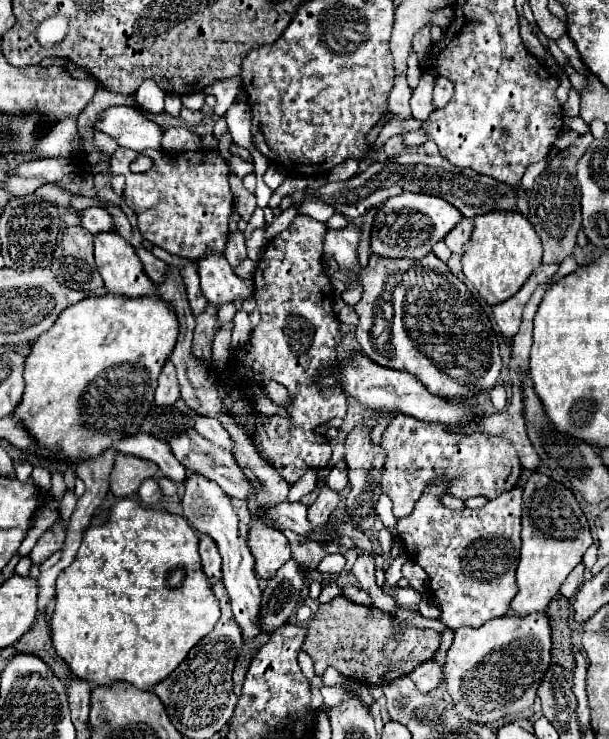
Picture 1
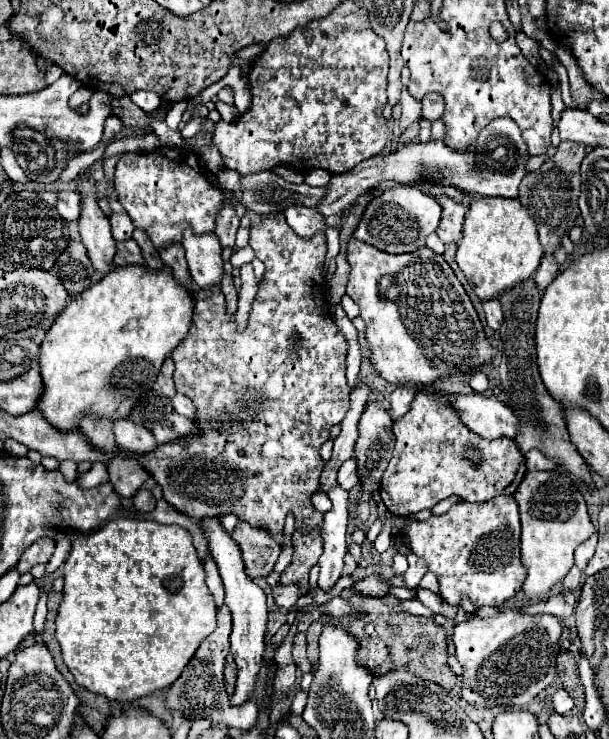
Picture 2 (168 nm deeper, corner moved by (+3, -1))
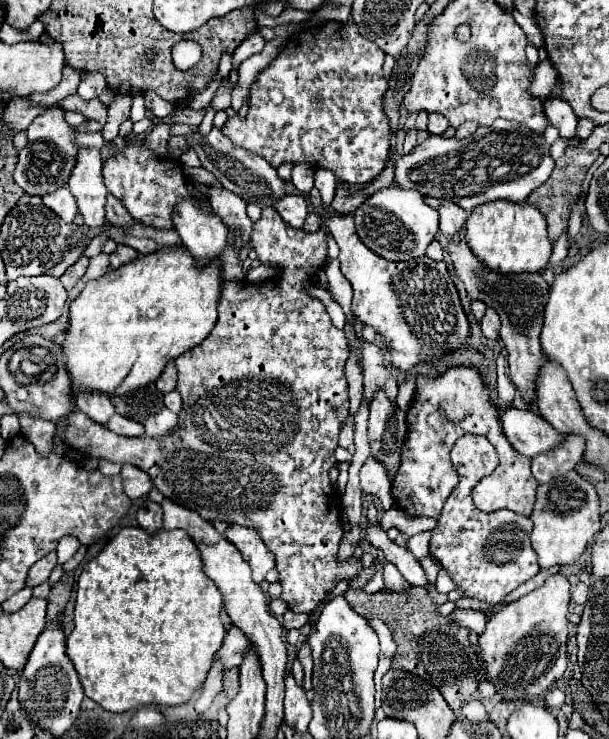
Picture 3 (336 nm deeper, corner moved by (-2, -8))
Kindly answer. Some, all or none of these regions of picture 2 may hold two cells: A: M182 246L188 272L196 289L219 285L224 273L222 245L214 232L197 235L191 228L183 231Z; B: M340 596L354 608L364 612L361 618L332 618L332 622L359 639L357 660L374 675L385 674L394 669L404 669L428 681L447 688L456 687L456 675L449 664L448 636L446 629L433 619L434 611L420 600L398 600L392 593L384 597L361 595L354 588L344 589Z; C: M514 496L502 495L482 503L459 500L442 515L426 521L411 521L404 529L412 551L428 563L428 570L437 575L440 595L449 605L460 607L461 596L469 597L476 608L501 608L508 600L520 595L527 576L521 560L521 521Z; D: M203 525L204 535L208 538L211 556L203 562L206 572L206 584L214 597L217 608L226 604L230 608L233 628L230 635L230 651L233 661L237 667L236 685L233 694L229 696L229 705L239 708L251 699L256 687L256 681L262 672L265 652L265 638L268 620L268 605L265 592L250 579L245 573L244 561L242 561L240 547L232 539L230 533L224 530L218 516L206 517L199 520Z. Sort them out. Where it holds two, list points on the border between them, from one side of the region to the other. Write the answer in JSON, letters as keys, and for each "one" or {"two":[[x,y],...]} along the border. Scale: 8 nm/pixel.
{"A":"one","B":{"two":[[401,601],[400,605],[410,613],[432,618]]},"C":"one","D":{"two":[[211,555],[224,587],[225,603]]}}

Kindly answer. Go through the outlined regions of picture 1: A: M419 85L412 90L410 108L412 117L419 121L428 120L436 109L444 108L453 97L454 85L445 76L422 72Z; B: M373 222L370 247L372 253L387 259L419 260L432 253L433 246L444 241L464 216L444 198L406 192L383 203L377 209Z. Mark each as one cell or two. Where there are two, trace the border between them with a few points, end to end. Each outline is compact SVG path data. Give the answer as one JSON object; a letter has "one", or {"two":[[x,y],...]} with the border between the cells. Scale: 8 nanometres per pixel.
{"A":{"two":[[437,76],[432,91],[432,106],[435,109]]},"B":"one"}

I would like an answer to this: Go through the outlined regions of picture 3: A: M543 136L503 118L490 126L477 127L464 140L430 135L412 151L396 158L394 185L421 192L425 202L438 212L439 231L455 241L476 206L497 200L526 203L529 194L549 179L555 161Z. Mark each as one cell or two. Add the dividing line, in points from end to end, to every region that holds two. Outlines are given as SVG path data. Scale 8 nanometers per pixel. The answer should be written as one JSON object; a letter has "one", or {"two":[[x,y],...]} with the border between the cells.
{"A":{"two":[[424,196],[450,199],[468,214]]}}

